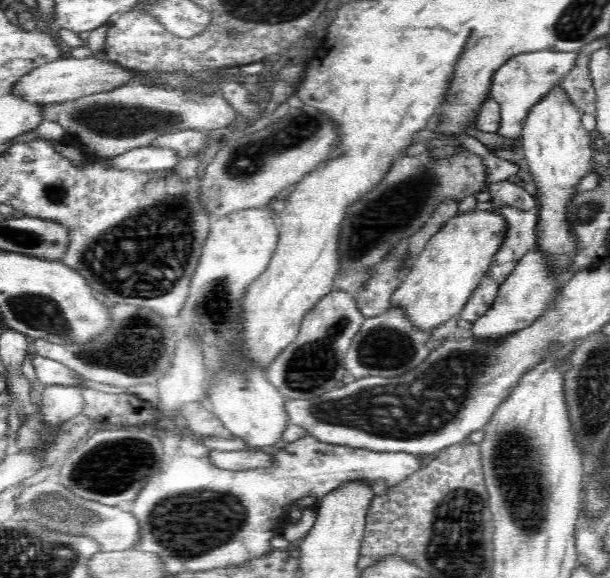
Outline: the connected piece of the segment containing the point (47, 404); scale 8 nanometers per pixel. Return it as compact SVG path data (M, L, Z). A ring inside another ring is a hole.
M65 384L42 385L43 395L39 407L45 424L59 426L62 422L78 416L83 411L85 402L82 388Z

